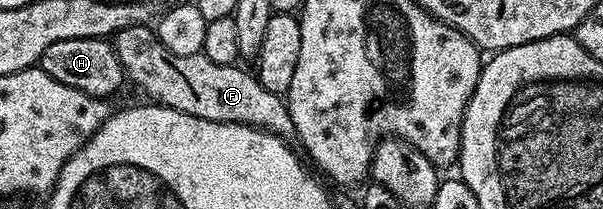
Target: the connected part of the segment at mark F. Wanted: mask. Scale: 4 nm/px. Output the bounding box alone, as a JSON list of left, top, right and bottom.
[114,26,296,142]

